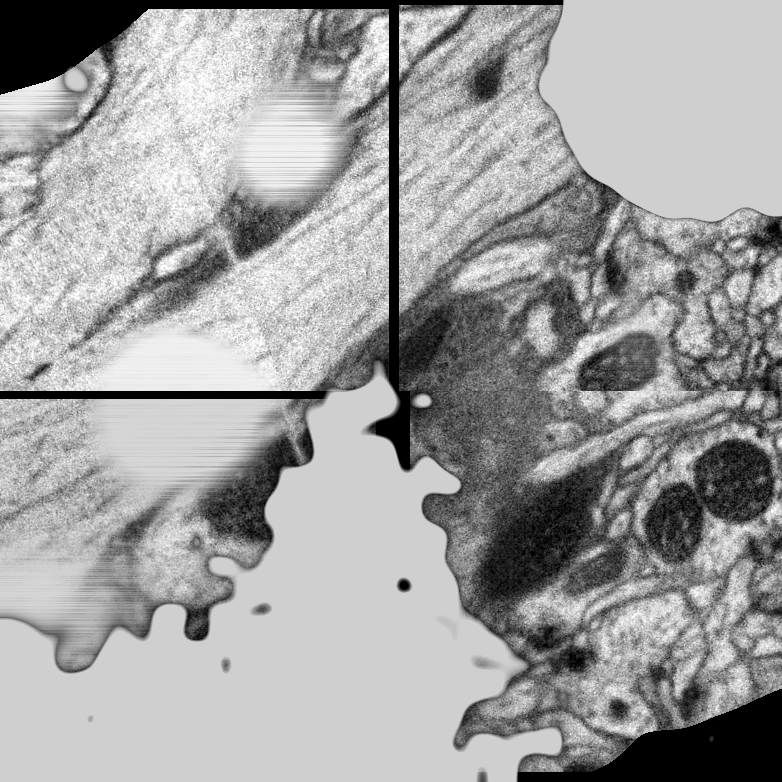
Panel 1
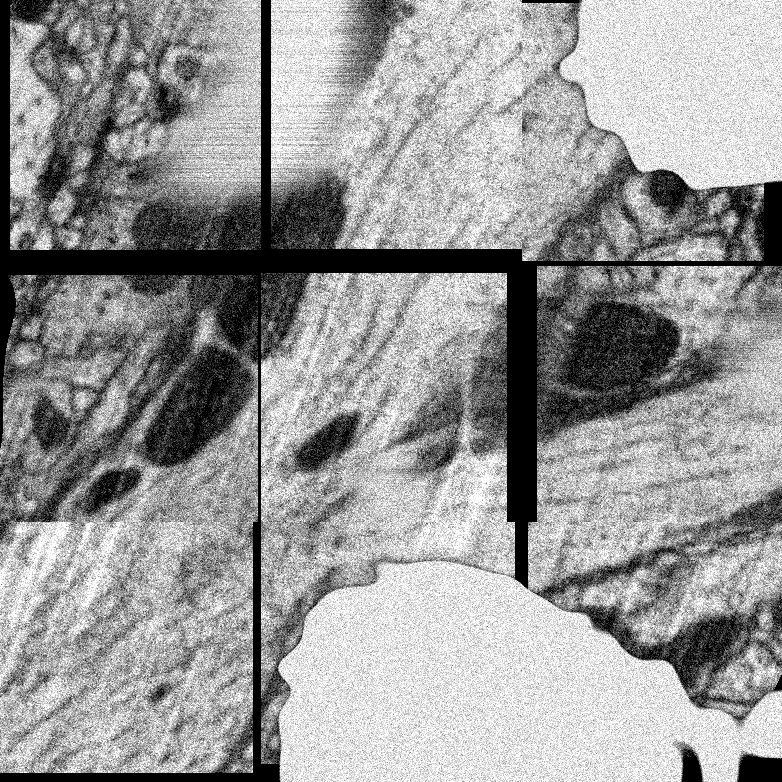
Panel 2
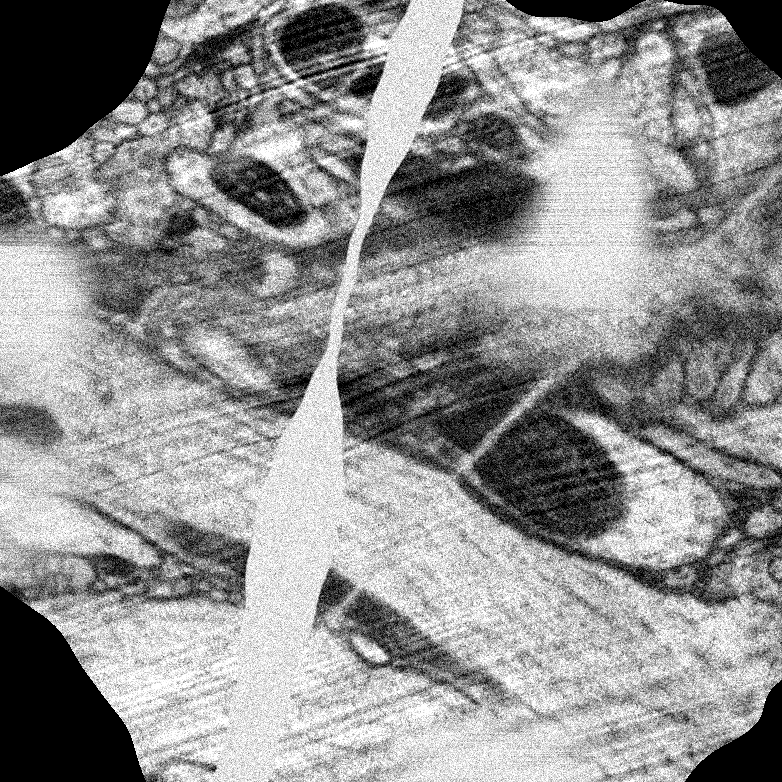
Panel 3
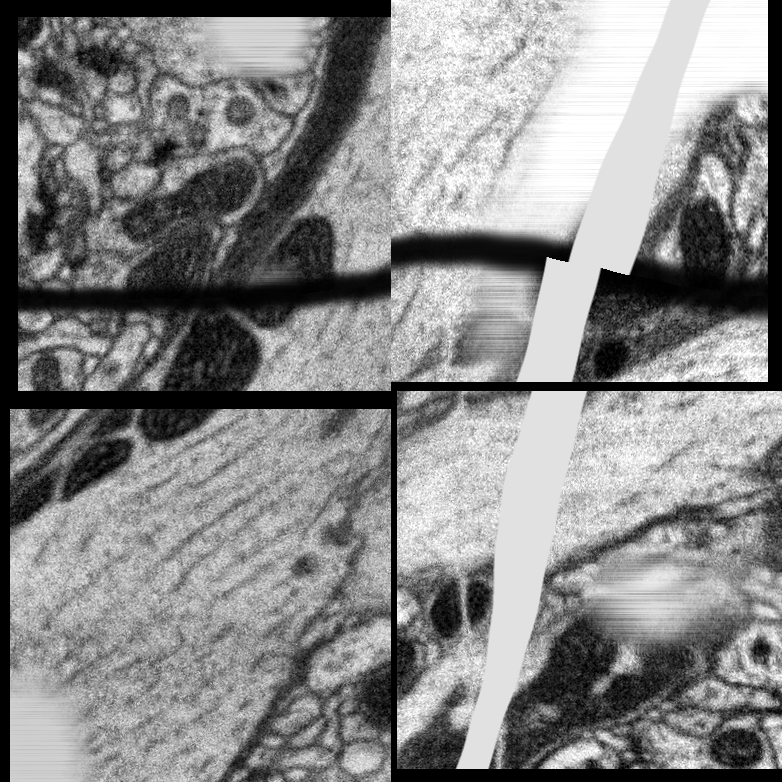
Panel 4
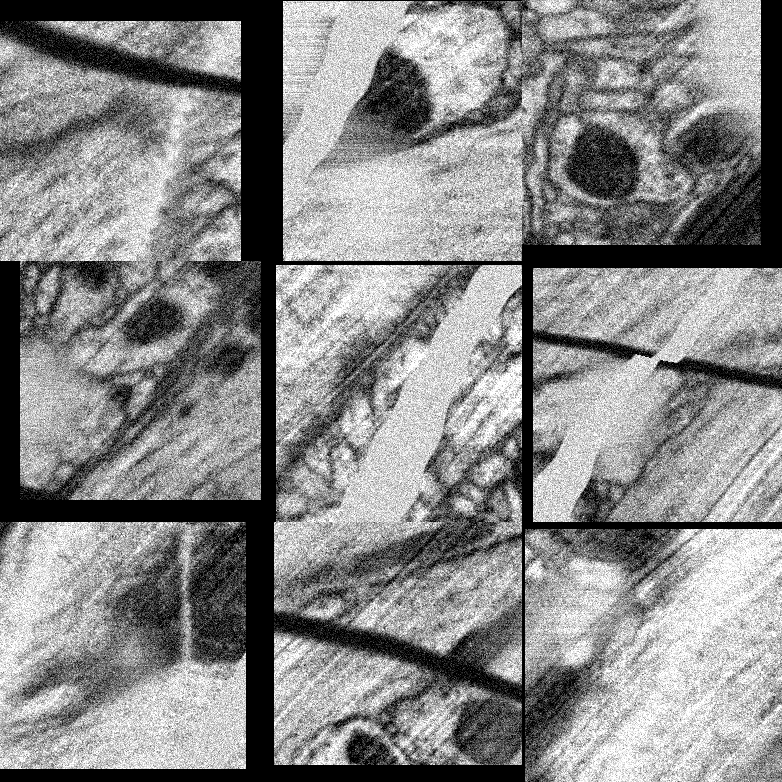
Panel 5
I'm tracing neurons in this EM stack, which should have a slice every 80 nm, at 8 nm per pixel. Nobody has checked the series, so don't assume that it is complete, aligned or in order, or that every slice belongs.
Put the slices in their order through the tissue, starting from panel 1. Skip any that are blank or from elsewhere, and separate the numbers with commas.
1, 3, 5, 2, 4

